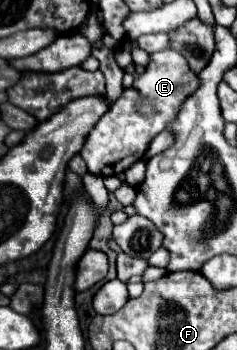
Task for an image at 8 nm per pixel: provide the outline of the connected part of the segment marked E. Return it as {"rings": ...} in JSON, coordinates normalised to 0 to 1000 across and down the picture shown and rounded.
{"rings":[[[709,137],[641,154],[641,177],[616,189],[616,206],[582,217],[540,257],[523,257],[523,269],[371,377],[338,429],[338,446],[371,469],[371,491],[464,503],[549,480],[582,451],[608,446],[641,394],[700,366],[700,354],[743,331],[759,291],[810,269],[827,246],[835,217],[802,200],[785,166],[751,143]]]}

